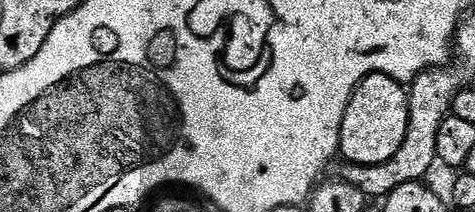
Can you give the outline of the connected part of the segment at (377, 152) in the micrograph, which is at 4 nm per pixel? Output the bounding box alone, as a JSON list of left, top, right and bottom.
[338,73,410,165]

